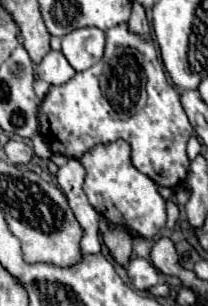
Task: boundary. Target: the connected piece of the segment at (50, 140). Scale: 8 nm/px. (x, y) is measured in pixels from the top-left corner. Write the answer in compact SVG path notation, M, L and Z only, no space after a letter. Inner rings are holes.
M128 23L106 31L106 51L100 63L76 73L68 83L50 87L38 107L40 135L50 151L80 159L96 145L124 139L132 147L134 167L162 187L184 181L190 159L186 157L192 125L180 105L178 91L168 83L154 43L146 35L132 35Z

